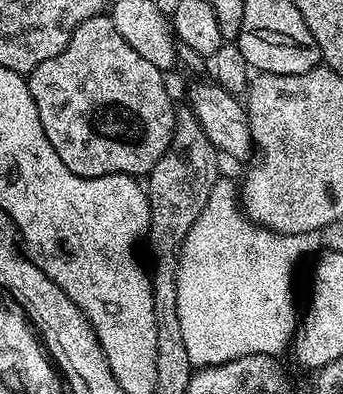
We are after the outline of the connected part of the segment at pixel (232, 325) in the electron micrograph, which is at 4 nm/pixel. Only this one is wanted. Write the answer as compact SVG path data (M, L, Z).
M220 178L215 183L215 188L208 198L208 204L204 210L200 211L200 216L193 222L192 228L188 230L181 248L177 252L178 257L178 281L176 282L176 310L179 311L181 333L184 334L185 349L191 359L195 369L216 366L224 362L232 362L236 358L244 358L248 354L264 354L265 356L277 357L278 352L282 352L291 347L292 341L297 333L300 323L300 308L294 305L294 267L298 264L298 259L305 252L310 252L315 247L319 247L320 240L315 233L301 232L300 234L288 234L287 232L273 232L271 228L264 228L261 224L255 224L241 207L240 196L236 191L236 184L226 178Z

